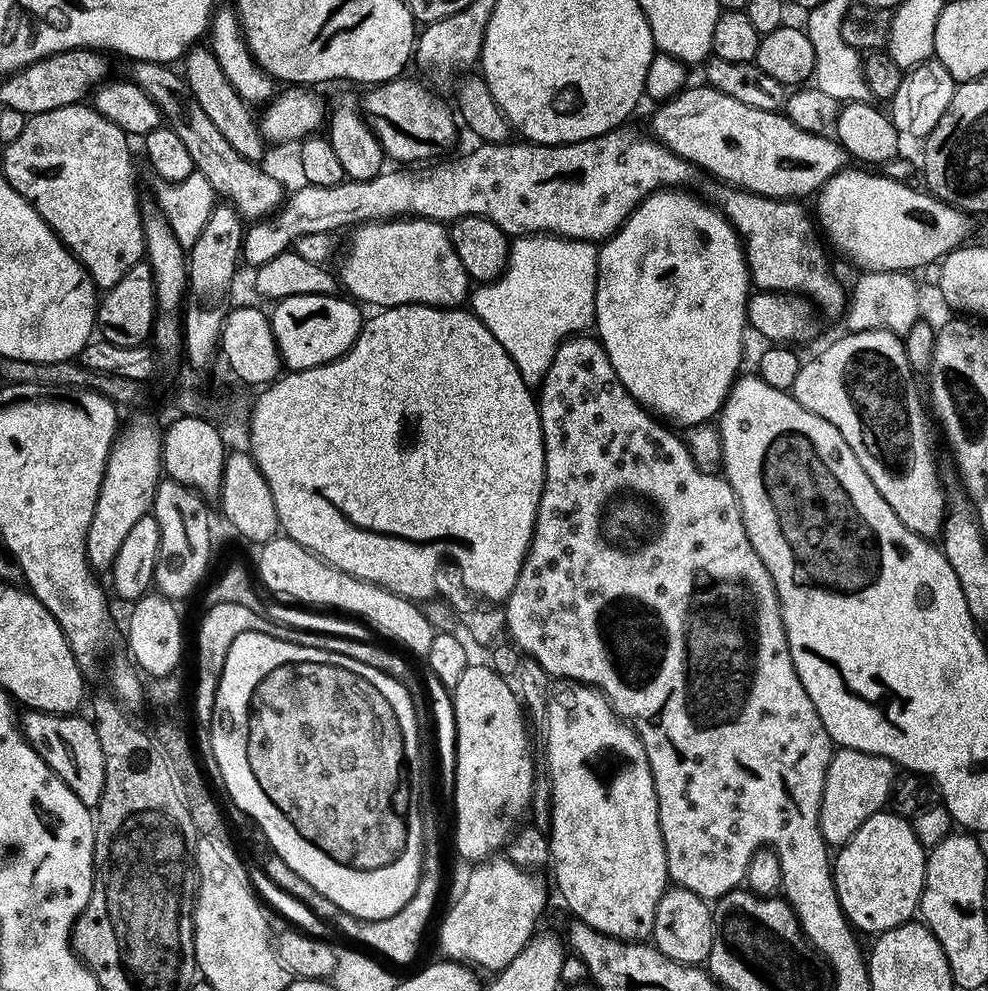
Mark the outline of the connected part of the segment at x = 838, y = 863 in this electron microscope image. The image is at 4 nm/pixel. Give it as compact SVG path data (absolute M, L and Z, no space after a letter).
M891 810L875 812L844 844L839 845L834 863L831 865L832 880L836 884L836 893L840 905L853 929L861 933L879 934L907 924L917 915L920 906L920 895L924 892L924 866L926 850L918 842L911 823L905 817L897 816Z

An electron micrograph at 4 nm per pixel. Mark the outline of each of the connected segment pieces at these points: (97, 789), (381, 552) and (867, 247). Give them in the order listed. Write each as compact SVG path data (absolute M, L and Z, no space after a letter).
M28 710L22 716L22 731L24 739L28 740L32 749L44 759L46 766L50 766L50 770L54 770L54 774L58 774L58 778L62 778L62 782L66 782L66 786L70 786L70 790L74 790L76 797L89 810L95 809L102 798L104 779L106 778L106 766L102 758L102 745L98 742L95 723L91 719L83 720L80 714Z
M403 304L377 311L363 321L354 346L334 362L310 370L289 371L272 381L250 408L249 442L252 461L270 486L283 535L332 564L338 570L413 602L433 599L436 571L449 560L464 575L464 584L484 602L504 602L518 582L522 562L534 534L538 506L544 489L544 435L538 400L523 381L510 354L483 322L467 307L435 308Z
M846 166L835 173L817 193L816 218L833 244L864 272L914 272L928 263L943 259L946 253L961 247L971 236L971 215L941 202L936 196L916 190L905 181L890 179L880 172Z

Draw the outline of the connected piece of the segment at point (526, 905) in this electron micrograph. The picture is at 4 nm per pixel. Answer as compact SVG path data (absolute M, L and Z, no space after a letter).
M489 858L473 868L460 897L440 924L441 953L447 959L496 974L518 958L537 931L536 923L548 904L548 888L535 871L514 866L507 858Z

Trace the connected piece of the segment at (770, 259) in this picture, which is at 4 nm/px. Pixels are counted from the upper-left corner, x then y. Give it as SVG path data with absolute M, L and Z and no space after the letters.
M721 187L719 207L742 237L748 259L751 283L765 292L799 294L828 316L843 317L846 312L846 288L836 281L828 256L820 245L813 217L795 199L768 199L758 193Z

